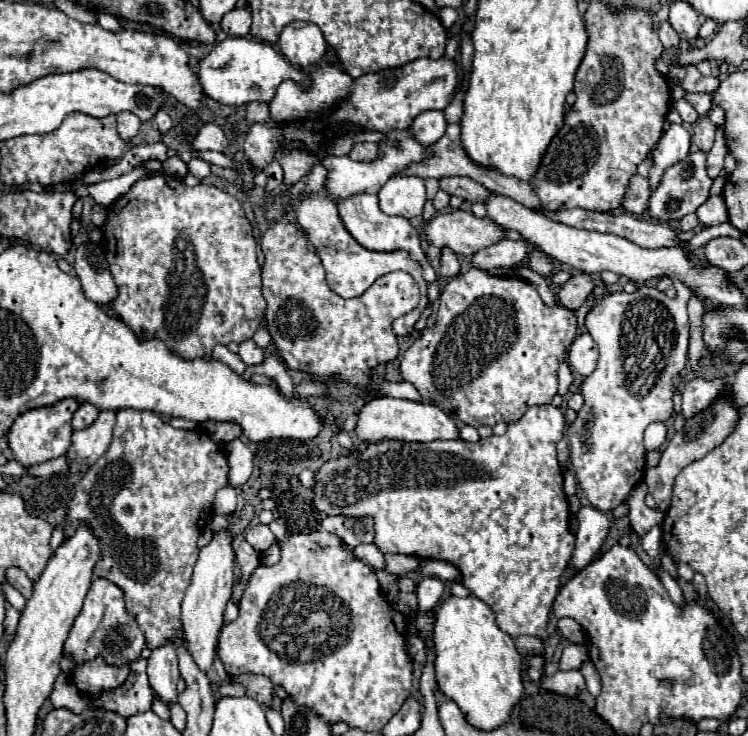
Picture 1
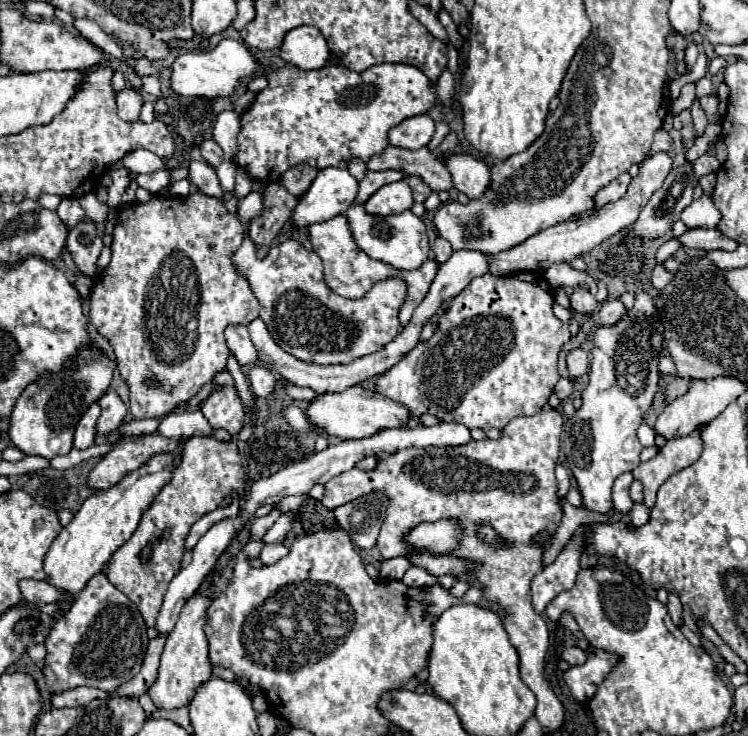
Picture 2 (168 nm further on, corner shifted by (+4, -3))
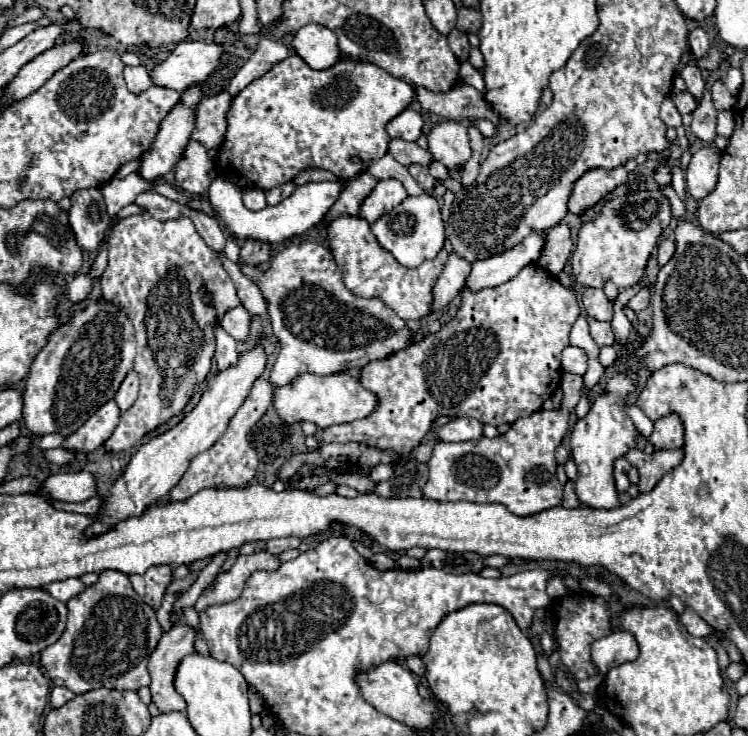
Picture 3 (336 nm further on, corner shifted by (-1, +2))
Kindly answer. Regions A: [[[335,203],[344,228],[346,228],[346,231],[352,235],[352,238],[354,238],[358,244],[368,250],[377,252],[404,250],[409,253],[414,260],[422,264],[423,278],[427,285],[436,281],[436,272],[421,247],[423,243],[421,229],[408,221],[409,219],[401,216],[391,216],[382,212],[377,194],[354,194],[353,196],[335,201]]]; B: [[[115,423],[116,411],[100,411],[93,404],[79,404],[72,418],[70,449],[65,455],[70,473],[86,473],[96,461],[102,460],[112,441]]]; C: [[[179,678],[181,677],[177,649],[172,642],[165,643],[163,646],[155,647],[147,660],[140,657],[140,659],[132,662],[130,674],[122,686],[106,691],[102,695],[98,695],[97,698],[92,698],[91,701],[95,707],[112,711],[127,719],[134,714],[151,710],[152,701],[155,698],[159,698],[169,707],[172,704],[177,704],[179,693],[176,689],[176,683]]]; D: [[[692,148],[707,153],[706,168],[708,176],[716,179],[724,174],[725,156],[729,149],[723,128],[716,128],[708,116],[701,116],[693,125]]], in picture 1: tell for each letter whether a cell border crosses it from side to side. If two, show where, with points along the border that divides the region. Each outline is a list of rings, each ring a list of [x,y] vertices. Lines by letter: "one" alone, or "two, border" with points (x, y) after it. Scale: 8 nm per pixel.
A: one
B: two, border (101, 411), (90, 425), (81, 429), (73, 429)
C: two, border (147, 660), (145, 671), (149, 686), (155, 697)
D: two, border (717, 129), (714, 132), (711, 148), (706, 152)

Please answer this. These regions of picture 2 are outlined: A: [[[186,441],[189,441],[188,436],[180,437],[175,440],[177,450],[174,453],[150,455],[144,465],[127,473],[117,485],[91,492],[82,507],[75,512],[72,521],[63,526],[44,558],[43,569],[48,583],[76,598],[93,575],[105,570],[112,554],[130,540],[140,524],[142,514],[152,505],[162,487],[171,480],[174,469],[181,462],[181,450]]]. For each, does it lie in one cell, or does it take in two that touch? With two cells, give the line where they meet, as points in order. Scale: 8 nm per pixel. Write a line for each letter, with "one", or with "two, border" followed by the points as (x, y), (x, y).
A: one

